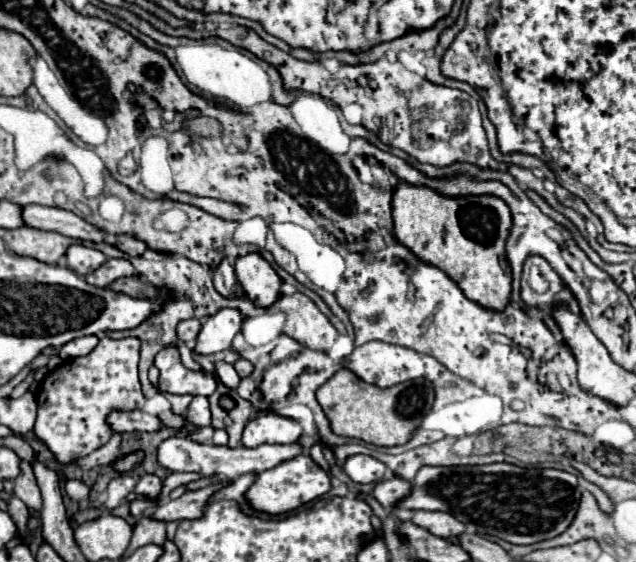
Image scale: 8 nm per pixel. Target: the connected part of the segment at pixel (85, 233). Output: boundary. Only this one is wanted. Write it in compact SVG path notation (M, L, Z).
M30 204L30 206L22 208L22 218L32 228L52 230L52 232L60 232L70 238L82 238L82 240L90 240L96 244L104 242L108 236L102 228L96 228L94 224L76 216L74 212L68 212L62 208L48 208L48 206Z

